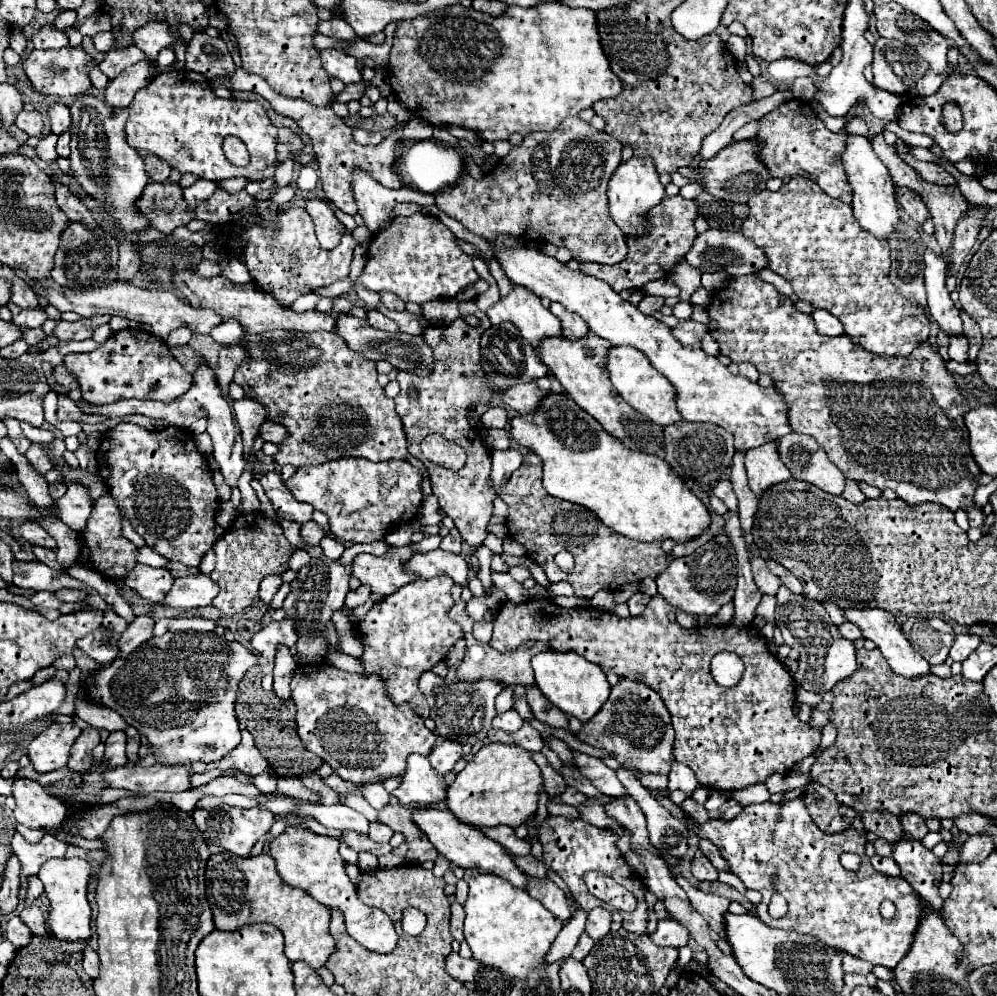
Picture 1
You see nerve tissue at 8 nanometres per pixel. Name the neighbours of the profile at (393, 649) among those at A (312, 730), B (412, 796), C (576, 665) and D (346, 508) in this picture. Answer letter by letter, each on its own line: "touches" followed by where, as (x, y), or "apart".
A: touches (392, 699)
B: apart
C: apart
D: apart

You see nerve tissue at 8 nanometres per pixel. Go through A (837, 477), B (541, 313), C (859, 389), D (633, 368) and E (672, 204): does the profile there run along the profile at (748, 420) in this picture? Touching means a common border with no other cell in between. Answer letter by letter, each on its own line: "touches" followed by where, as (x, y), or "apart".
A: touches (782, 436)
B: touches (528, 289)
C: touches (786, 407)
D: touches (658, 372)
E: touches (600, 280)

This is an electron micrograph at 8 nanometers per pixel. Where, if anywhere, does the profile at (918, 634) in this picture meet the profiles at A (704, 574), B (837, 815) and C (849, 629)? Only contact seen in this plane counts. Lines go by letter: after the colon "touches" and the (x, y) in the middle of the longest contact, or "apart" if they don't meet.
A: apart
B: apart
C: apart

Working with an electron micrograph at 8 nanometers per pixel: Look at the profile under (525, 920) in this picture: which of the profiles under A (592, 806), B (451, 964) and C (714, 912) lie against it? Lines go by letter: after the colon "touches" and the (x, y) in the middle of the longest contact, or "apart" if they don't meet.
A: apart
B: touches (476, 960)
C: apart

